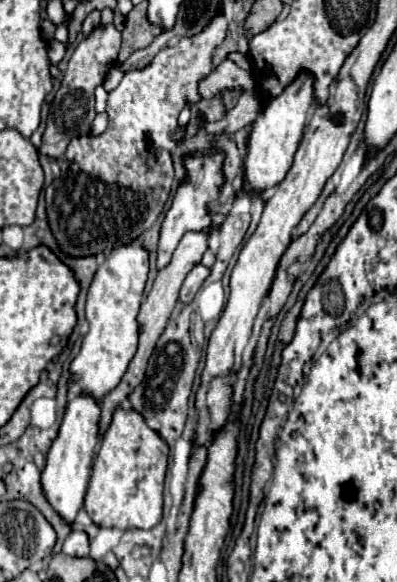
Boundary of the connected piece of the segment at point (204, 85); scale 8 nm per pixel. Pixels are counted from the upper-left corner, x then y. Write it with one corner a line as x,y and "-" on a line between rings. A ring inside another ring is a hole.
225,59
219,65
215,65
207,77
199,81
199,95
211,99
217,93
231,87
243,87
245,91
251,91
255,89
255,77
251,71
245,71
237,67
231,59

